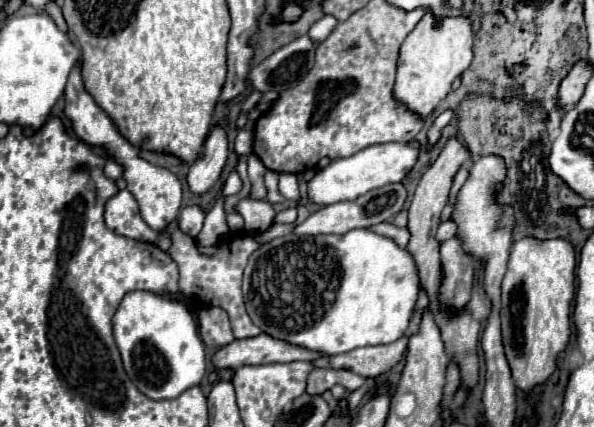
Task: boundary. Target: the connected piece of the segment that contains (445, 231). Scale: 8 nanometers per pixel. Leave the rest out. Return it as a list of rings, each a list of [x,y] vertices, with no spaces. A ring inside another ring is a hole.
[[[446,220],[446,222],[440,224],[440,228],[438,228],[438,232],[436,232],[436,240],[442,244],[442,242],[450,240],[454,234],[456,234],[456,224],[454,224],[452,220]]]

